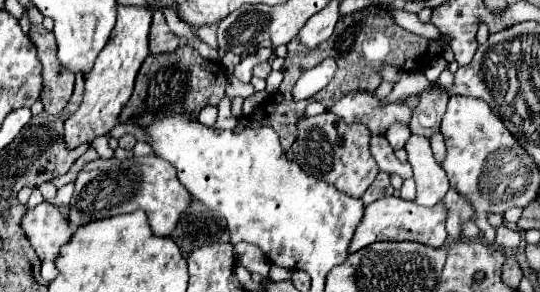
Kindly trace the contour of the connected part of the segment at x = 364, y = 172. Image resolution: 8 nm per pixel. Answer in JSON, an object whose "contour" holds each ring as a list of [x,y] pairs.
{"contour":[[[325,111],[321,115],[303,117],[299,121],[295,159],[301,169],[305,169],[305,173],[335,185],[339,191],[351,197],[361,197],[379,173],[379,167],[369,153],[369,139],[371,133],[369,129],[365,129],[365,125],[345,125],[341,117],[331,111]]]}

